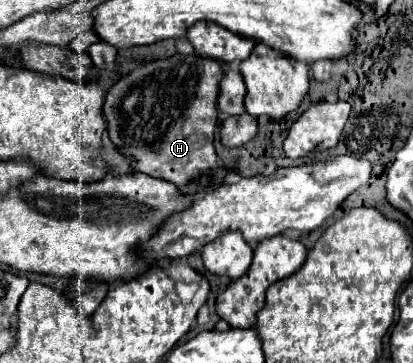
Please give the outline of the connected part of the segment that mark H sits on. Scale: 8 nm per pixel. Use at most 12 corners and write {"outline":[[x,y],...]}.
{"outline":[[160,57],[106,93],[112,143],[184,191],[220,187],[224,61]]}

